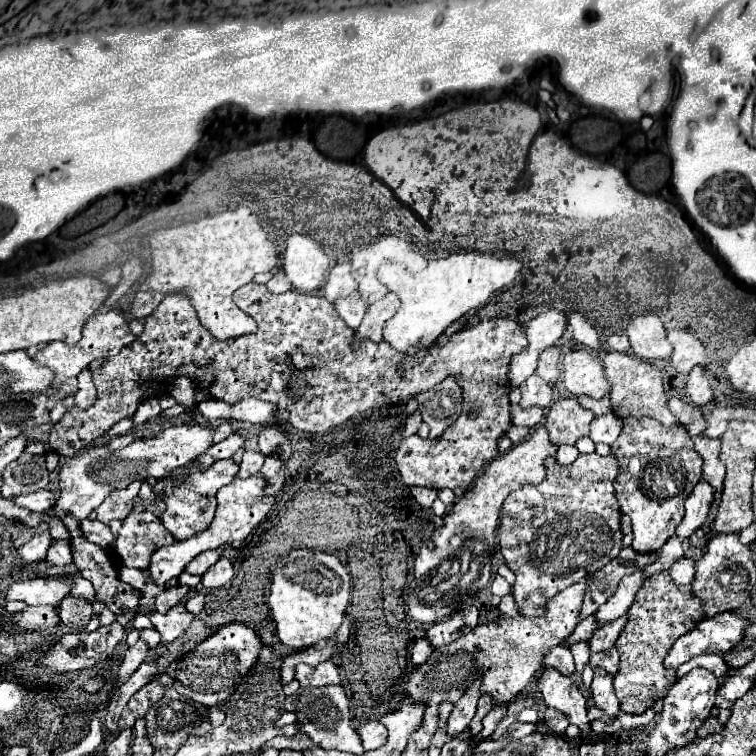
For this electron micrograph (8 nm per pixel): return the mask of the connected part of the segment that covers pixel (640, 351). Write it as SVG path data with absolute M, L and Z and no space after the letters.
M653 314L631 318L627 324L627 336L631 350L641 360L663 360L671 354L671 344L667 340L661 320Z

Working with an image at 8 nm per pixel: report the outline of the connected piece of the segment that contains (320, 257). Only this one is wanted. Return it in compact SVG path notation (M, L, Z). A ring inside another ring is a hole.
M293 234L285 242L283 272L293 284L293 290L311 292L321 286L329 268L327 254L307 236Z

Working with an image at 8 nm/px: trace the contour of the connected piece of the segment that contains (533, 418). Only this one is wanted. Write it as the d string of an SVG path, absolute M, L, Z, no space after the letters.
M512 405L512 422L513 424L533 428L544 416L541 407L533 406L530 408L521 408L519 405Z

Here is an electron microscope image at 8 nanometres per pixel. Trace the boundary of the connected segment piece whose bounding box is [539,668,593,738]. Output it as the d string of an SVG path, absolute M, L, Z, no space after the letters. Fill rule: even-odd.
M545 668L539 678L539 690L547 706L561 710L569 724L577 724L583 738L591 738L591 726L587 718L587 698L579 692L571 678L559 674L553 668Z

